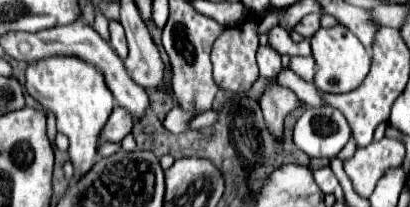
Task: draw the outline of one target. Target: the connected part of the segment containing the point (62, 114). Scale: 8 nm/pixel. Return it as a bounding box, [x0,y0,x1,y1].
[26,56,114,180]

